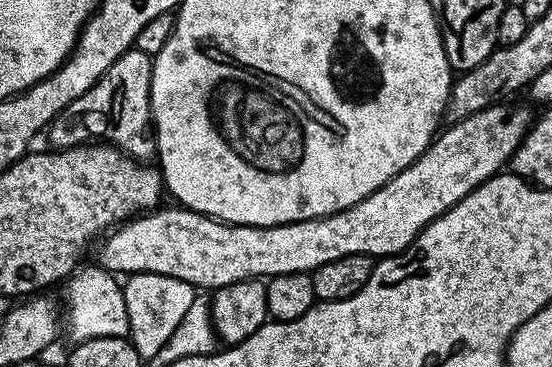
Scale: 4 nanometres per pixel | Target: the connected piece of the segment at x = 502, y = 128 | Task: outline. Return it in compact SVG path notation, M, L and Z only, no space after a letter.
M507 102L492 104L485 110L473 113L469 118L454 121L448 132L440 131L431 145L410 166L385 182L385 186L373 190L373 194L361 198L361 202L340 212L318 216L312 220L298 220L262 228L248 224L225 224L214 216L206 216L192 208L160 206L150 212L132 216L114 230L108 231L98 245L98 267L116 274L148 272L169 275L170 278L179 278L194 285L196 289L214 290L242 280L288 276L298 272L310 274L317 266L325 266L325 262L337 262L337 258L345 258L349 254L372 258L397 256L422 234L425 226L429 226L438 216L461 202L461 198L465 198L474 188L496 175L502 169L499 167L502 164L504 167L510 161L511 155L531 127L533 115L531 116L527 108L510 108L509 105Z

